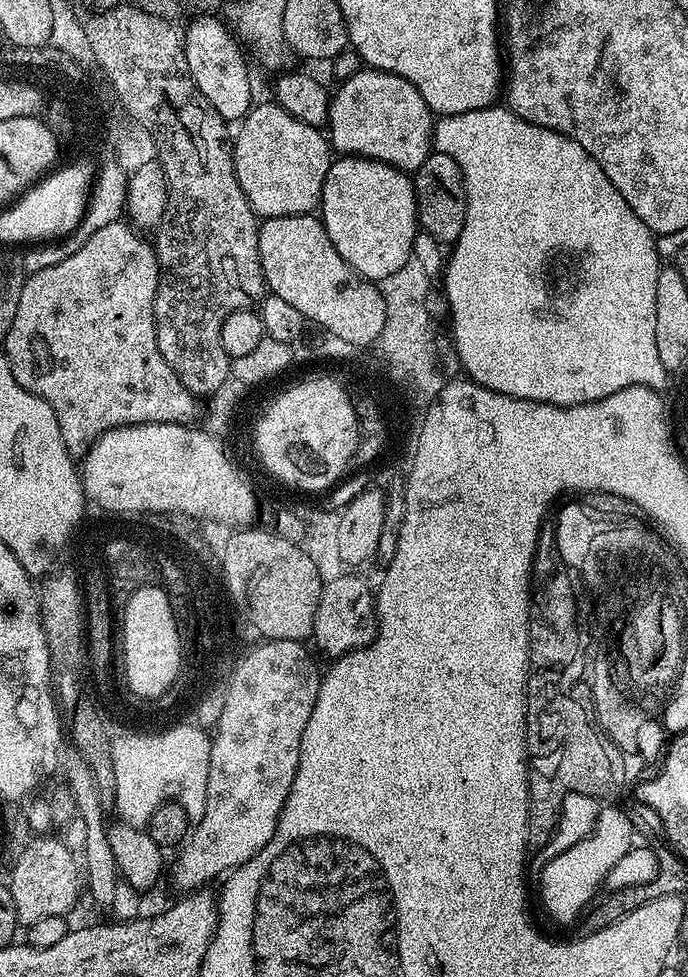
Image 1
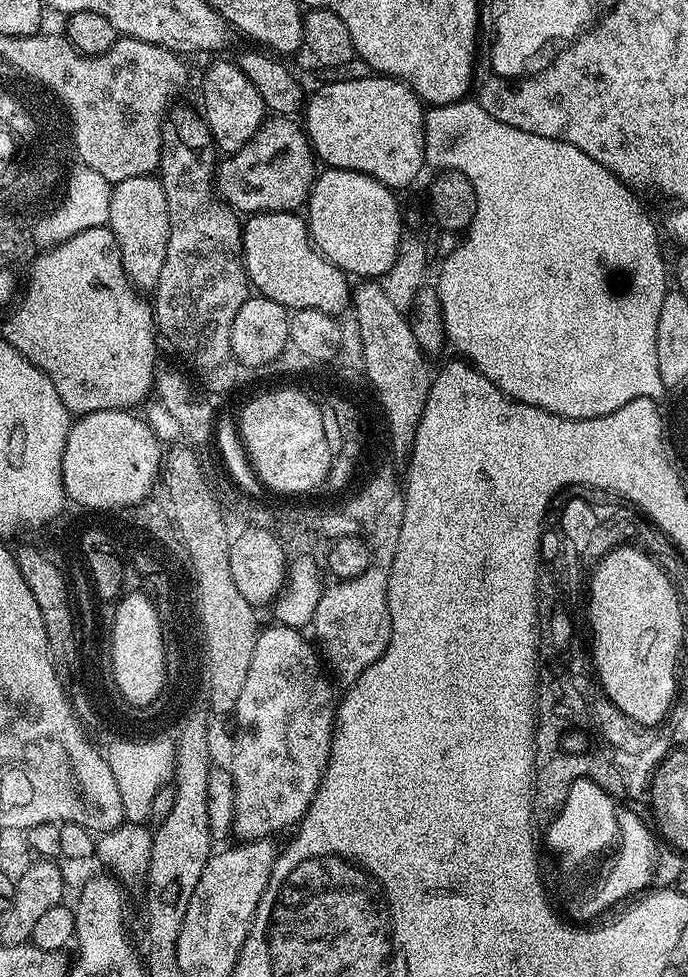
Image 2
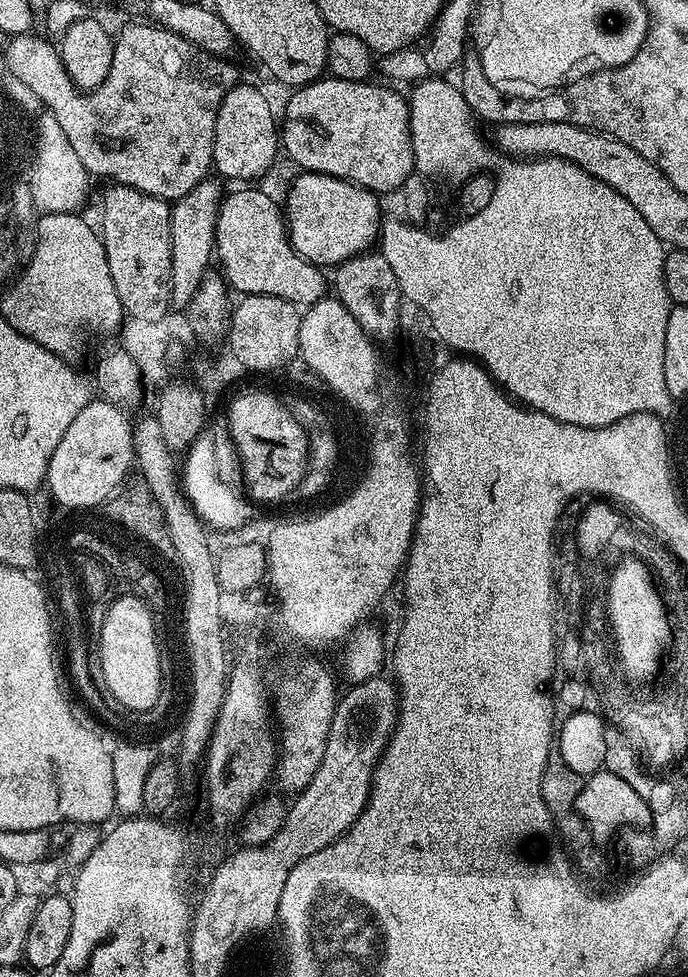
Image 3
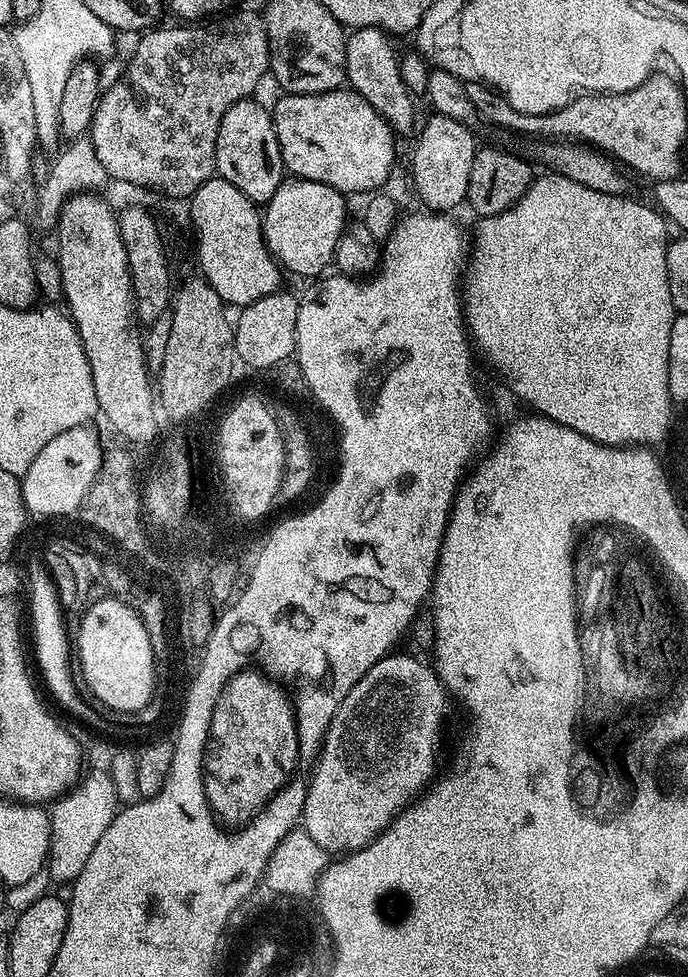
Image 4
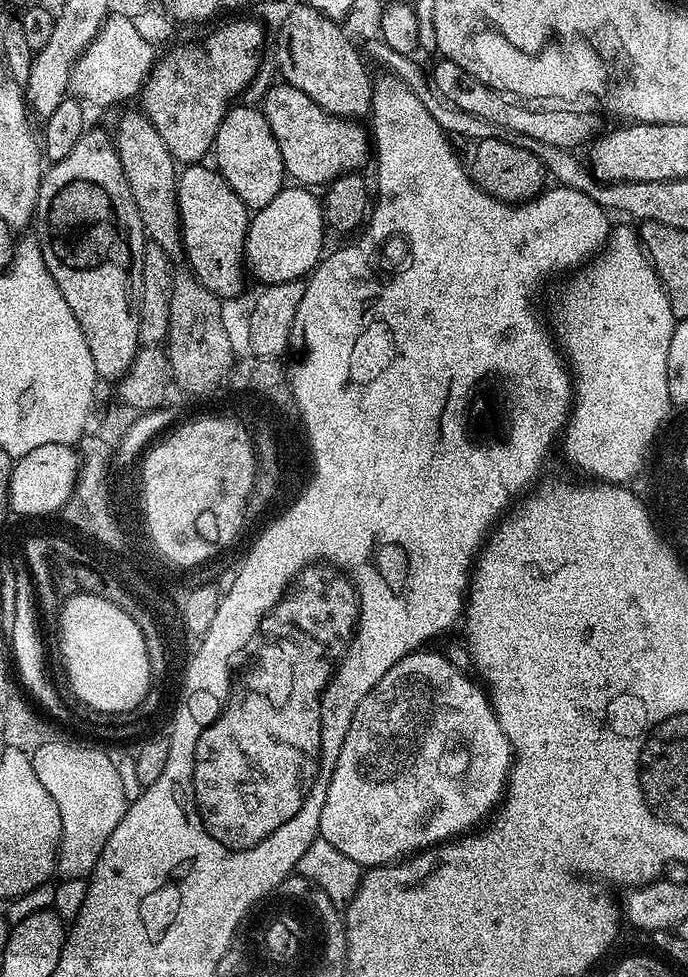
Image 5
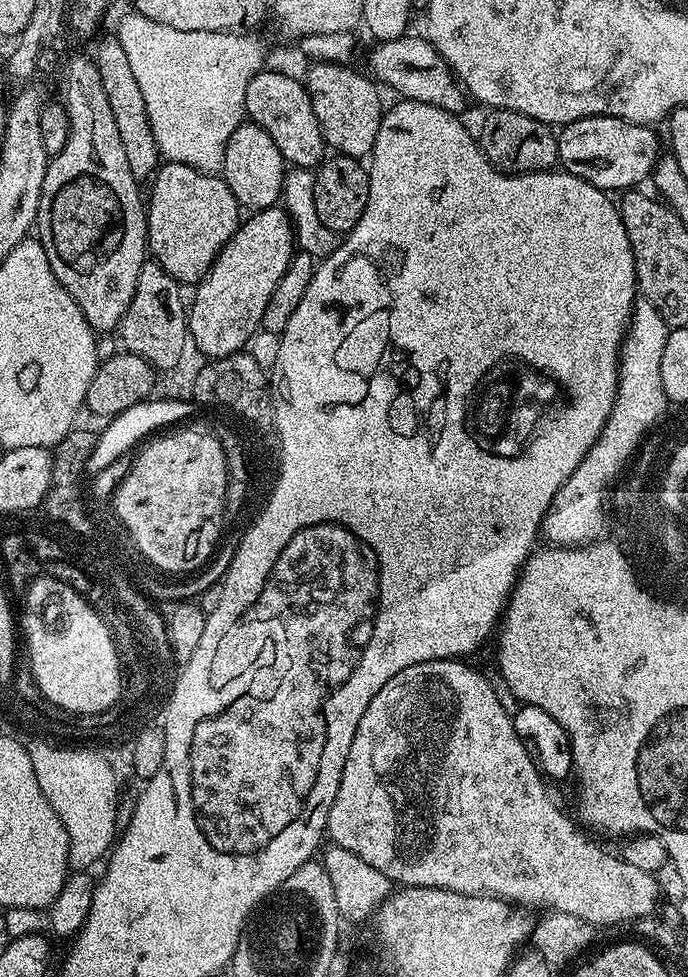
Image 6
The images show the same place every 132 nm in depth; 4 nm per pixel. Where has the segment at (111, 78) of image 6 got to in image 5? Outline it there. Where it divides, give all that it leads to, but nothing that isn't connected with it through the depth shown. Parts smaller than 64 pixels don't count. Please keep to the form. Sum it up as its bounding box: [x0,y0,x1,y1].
[114,111,184,262]

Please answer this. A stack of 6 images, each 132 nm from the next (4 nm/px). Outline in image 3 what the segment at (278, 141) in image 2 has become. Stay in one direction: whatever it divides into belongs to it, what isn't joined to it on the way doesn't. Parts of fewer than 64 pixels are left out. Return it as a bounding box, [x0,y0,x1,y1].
[170,178,222,309]

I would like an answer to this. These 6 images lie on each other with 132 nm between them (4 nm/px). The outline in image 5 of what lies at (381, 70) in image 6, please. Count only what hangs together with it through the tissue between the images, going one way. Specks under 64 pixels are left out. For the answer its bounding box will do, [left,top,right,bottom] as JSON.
[430,59,597,150]

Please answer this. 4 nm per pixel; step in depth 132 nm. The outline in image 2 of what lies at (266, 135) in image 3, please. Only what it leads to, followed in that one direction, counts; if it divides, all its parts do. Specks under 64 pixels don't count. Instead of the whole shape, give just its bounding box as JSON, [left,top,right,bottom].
[202,58,266,154]

